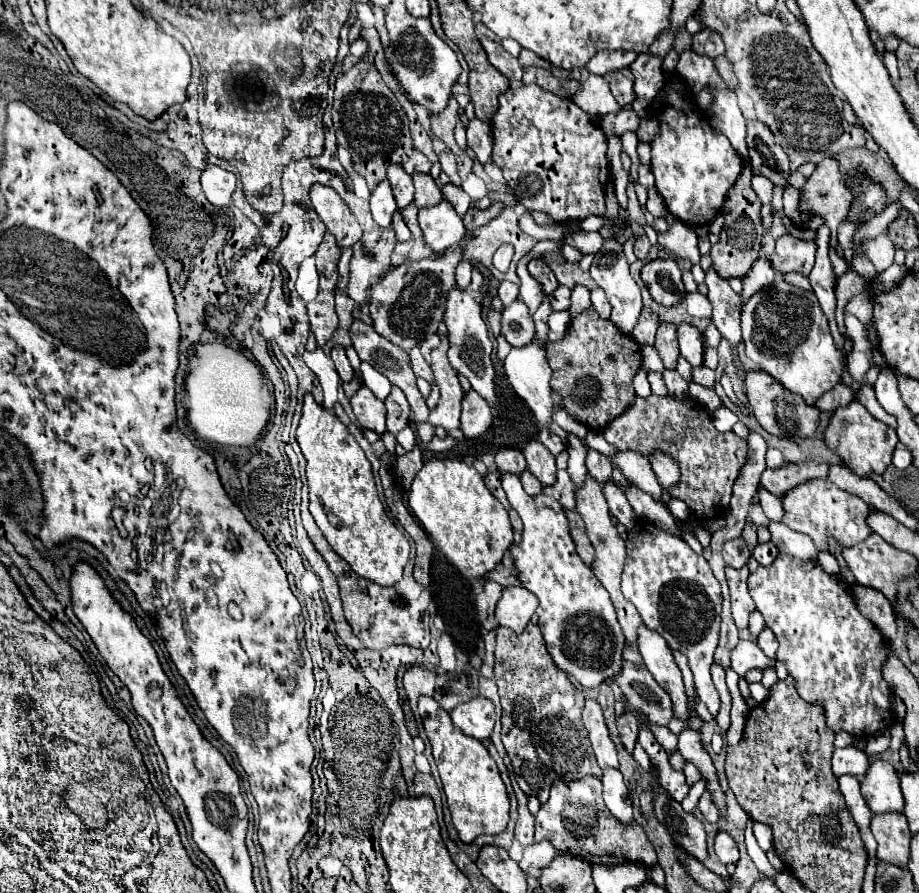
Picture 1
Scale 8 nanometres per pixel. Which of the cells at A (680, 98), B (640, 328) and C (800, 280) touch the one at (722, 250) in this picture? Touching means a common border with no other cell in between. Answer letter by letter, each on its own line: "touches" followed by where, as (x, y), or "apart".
A: touches (730, 188)
B: apart
C: apart

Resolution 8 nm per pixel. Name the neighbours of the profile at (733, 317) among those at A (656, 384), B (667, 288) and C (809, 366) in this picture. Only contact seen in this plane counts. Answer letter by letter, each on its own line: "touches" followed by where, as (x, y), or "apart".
A: apart
B: apart
C: touches (740, 323)

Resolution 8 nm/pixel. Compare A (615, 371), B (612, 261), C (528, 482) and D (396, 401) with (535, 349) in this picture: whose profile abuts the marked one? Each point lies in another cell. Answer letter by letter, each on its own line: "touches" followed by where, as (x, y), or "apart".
A: touches (550, 367)
B: apart
C: apart
D: apart

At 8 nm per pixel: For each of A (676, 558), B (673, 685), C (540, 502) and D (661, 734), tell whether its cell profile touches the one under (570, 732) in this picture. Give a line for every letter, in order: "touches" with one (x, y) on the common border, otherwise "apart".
A: apart
B: apart
C: touches (552, 659)
D: apart

